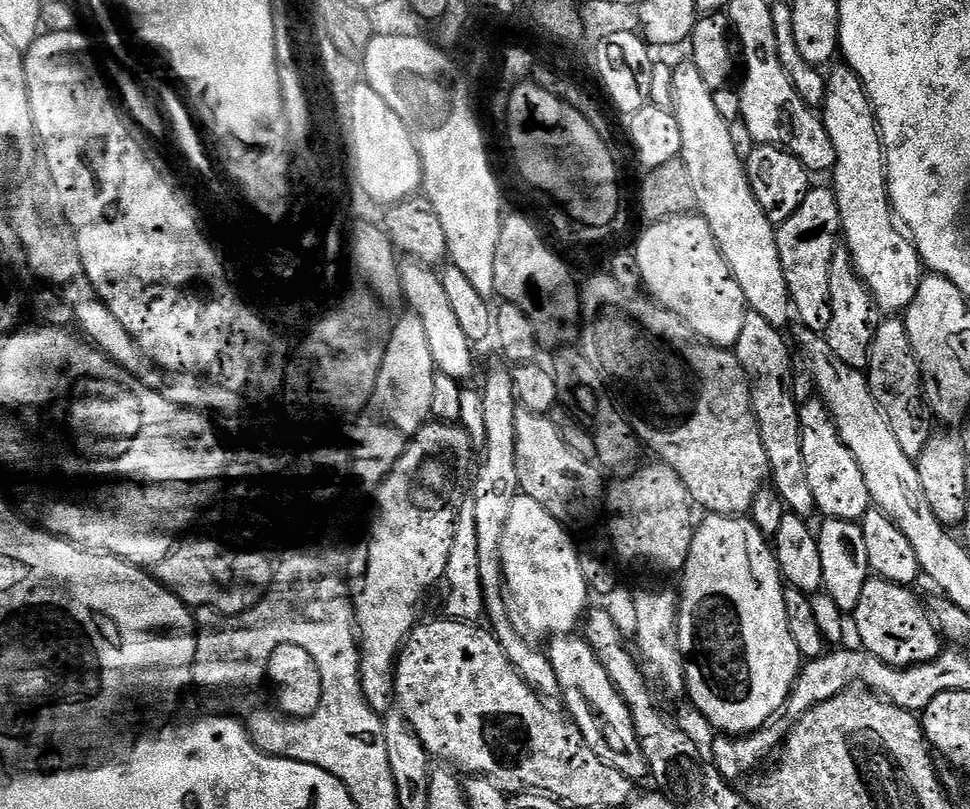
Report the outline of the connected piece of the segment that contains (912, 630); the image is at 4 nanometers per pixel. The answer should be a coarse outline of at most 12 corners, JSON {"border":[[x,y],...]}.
{"border":[[870,578],[854,613],[863,651],[891,668],[942,651],[932,613]]}

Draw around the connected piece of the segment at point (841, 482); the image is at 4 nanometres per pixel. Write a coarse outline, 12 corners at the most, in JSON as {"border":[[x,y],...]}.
{"border":[[819,398],[800,404],[817,509],[863,521],[872,495]]}

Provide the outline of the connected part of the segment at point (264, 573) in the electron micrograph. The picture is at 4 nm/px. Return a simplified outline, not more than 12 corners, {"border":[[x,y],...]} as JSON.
{"border":[[177,543],[155,579],[192,610],[235,614],[272,587],[263,551]]}

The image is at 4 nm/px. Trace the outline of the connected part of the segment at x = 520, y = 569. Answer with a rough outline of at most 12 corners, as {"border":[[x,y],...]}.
{"border":[[516,497],[500,557],[512,619],[536,642],[589,607],[577,545]]}

